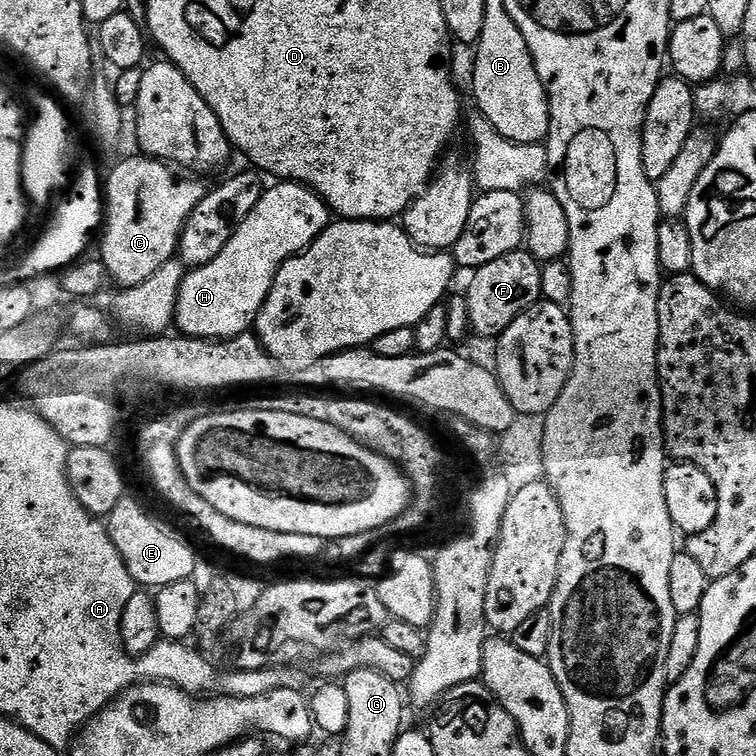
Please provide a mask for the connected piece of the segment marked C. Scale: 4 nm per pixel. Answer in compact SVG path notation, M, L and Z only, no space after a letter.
M135 154L116 164L106 176L106 211L98 259L108 271L109 281L121 289L133 288L150 274L162 270L177 255L186 218L202 202L206 191L201 177L177 170L163 160Z

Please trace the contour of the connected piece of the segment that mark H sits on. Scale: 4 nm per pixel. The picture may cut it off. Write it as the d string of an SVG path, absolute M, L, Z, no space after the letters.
M276 182L265 187L258 206L246 214L242 226L234 230L230 242L226 242L222 254L206 266L185 271L184 280L180 283L180 293L176 303L174 328L179 335L193 336L199 340L229 340L235 336L244 336L255 325L258 314L272 289L278 270L291 256L309 248L324 233L330 223L330 209L324 199L312 188L295 182Z

